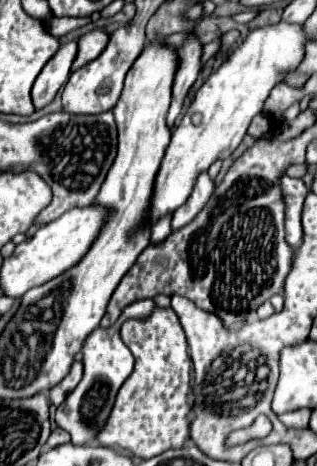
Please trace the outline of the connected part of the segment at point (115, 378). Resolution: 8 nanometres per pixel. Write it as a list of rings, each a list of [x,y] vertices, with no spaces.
[[[140,300],[134,302],[126,308],[126,312],[122,312],[122,316],[118,318],[118,322],[110,328],[98,328],[90,334],[90,338],[86,338],[86,344],[82,348],[84,352],[84,378],[80,380],[80,384],[70,392],[70,396],[58,406],[56,410],[56,424],[60,428],[64,428],[70,436],[72,436],[72,444],[90,444],[96,442],[100,430],[106,424],[106,418],[112,412],[114,406],[114,398],[118,388],[122,386],[122,382],[130,376],[132,366],[134,366],[134,356],[132,352],[122,344],[120,338],[120,326],[126,320],[146,320],[150,318],[152,310],[156,308],[154,300]]]

